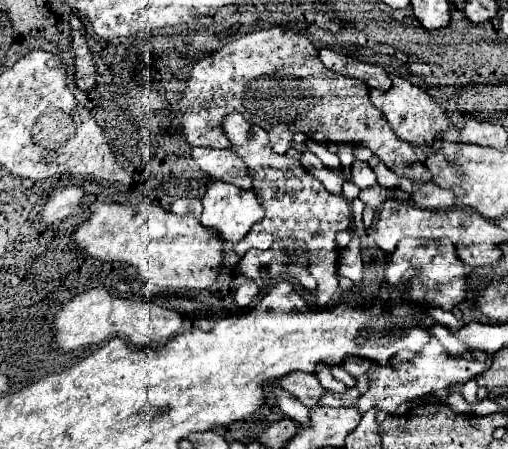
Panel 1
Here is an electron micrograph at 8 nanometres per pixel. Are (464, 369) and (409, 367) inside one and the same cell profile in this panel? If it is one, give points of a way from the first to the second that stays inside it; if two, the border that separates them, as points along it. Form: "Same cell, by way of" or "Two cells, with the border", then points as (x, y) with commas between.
Same cell, by way of (436, 371)

